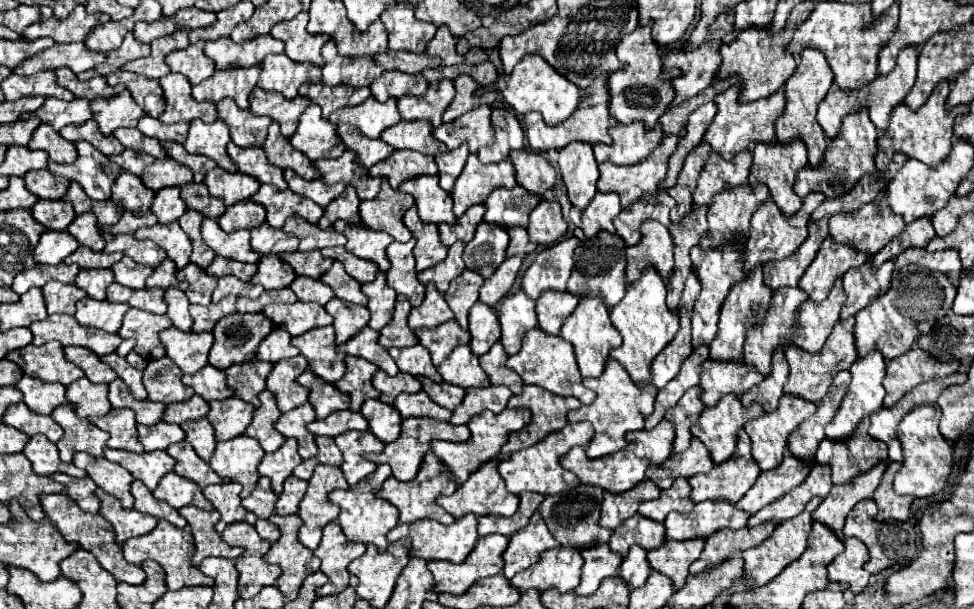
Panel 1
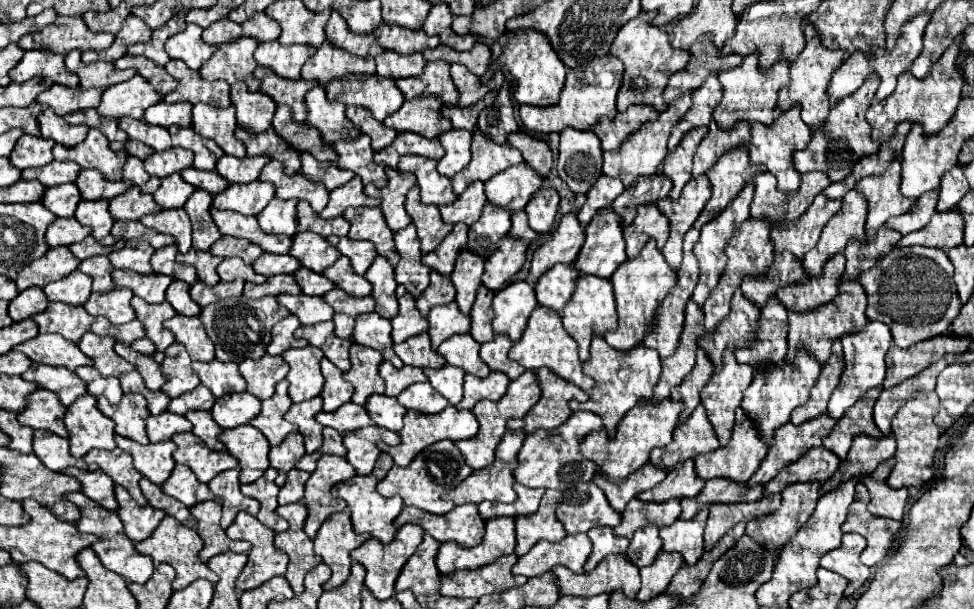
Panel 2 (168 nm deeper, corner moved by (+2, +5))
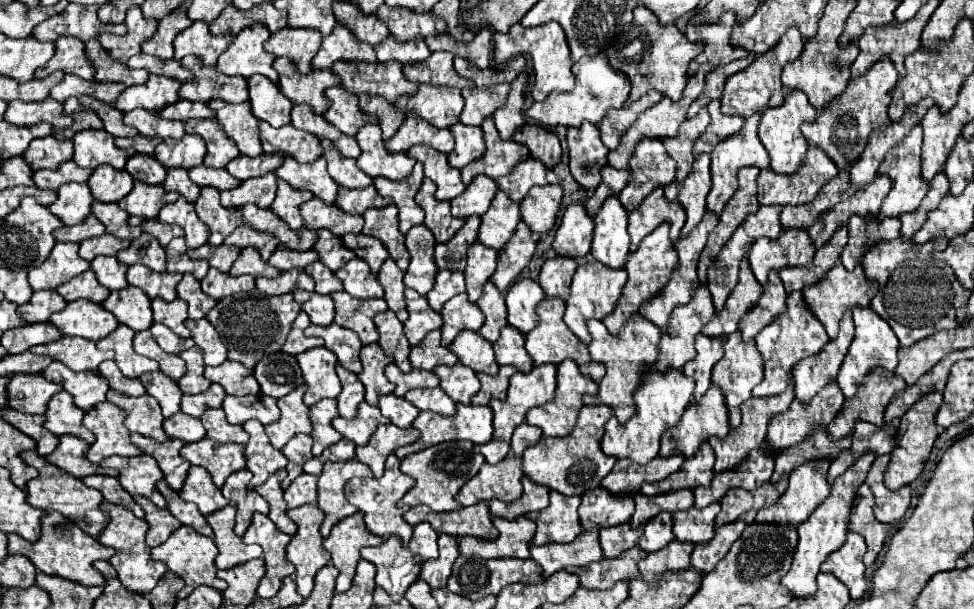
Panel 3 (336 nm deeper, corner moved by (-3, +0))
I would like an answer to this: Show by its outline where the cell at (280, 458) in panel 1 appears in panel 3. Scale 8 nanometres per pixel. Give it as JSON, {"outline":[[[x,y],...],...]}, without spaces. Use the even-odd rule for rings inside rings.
{"outline":[[[297,435],[297,437],[293,437],[293,439],[283,447],[283,453],[285,453],[285,457],[289,459],[289,463],[287,463],[287,473],[289,473],[289,475],[287,475],[285,481],[281,483],[283,489],[287,489],[287,487],[291,485],[291,481],[303,473],[305,461],[309,461],[309,459],[313,457],[313,455],[311,455],[311,447],[313,447],[311,435]]]}

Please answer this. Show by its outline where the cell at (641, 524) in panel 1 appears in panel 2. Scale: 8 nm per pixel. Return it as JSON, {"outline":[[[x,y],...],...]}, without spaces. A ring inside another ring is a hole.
{"outline":[[[632,498],[632,502],[628,502],[622,514],[622,522],[614,528],[614,534],[630,538],[638,528],[644,528],[648,524],[658,524],[662,528],[676,522],[680,512],[682,512],[680,498],[670,498],[668,502],[662,504],[652,504]]]}

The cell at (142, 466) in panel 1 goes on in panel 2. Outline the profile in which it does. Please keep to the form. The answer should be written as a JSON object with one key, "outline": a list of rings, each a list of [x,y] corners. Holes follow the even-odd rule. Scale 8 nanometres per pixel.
{"outline":[[[116,436],[118,448],[126,450],[134,458],[134,466],[138,472],[142,472],[150,482],[162,484],[172,474],[176,462],[172,458],[172,452],[176,450],[176,444],[172,440],[158,442],[158,444],[138,444],[124,436]]]}

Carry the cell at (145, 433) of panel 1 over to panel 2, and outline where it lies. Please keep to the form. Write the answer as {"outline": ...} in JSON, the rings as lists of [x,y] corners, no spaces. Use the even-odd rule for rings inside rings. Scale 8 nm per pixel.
{"outline":[[[162,412],[158,416],[150,416],[146,420],[146,428],[148,428],[150,442],[164,442],[164,440],[170,440],[174,434],[190,432],[192,424],[184,416]]]}

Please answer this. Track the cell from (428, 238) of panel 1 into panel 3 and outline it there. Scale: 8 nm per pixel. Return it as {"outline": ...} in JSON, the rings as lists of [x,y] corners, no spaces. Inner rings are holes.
{"outline":[[[423,179],[423,185],[417,191],[415,201],[425,211],[425,227],[435,235],[437,243],[445,243],[463,227],[463,219],[451,217],[449,201],[437,201],[433,193],[435,193],[435,183]]]}

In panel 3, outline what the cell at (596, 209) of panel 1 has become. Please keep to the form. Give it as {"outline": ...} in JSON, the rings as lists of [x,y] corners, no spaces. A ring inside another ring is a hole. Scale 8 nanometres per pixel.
{"outline":[[[609,165],[601,169],[601,175],[603,175],[601,185],[593,191],[593,195],[585,203],[585,209],[587,209],[587,213],[591,217],[597,215],[599,207],[603,205],[603,201],[607,197],[617,197],[623,191],[623,187],[629,183],[629,171],[617,171],[613,167],[609,167]]]}

